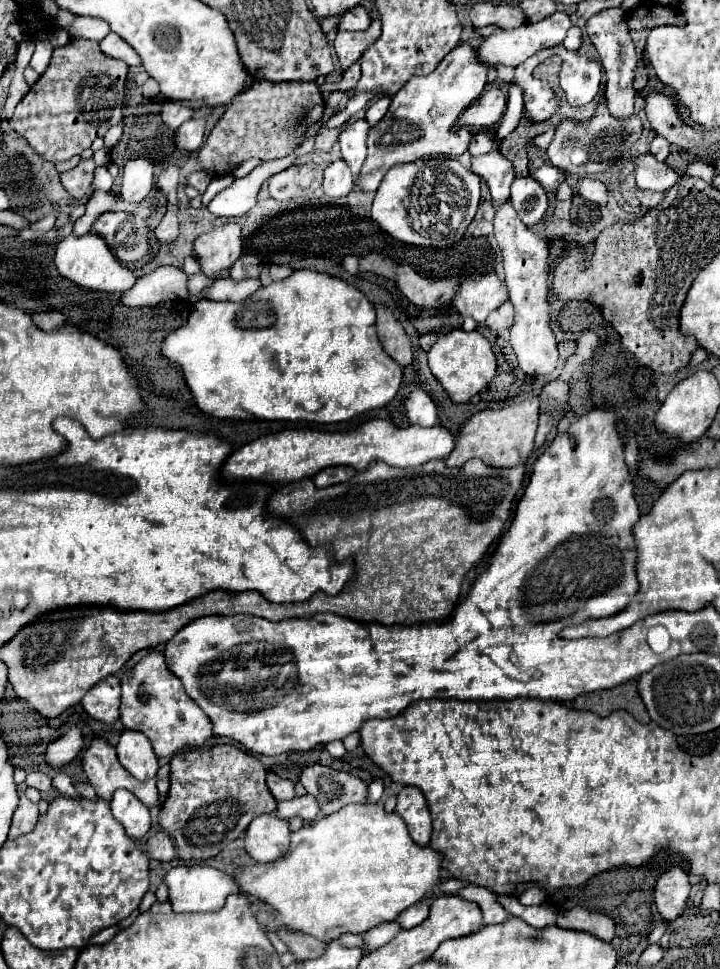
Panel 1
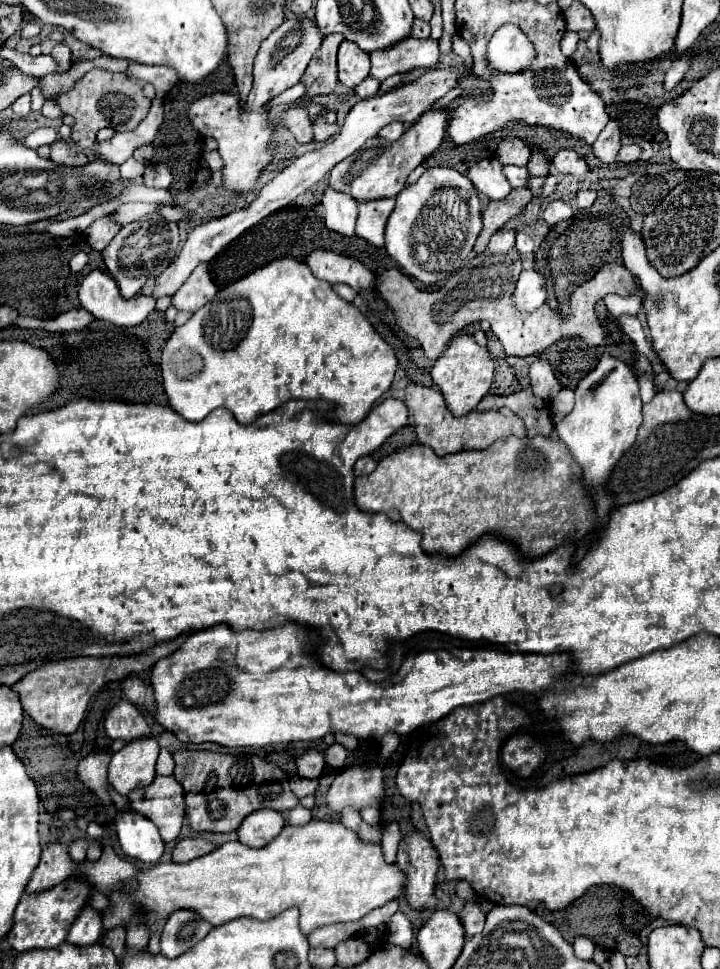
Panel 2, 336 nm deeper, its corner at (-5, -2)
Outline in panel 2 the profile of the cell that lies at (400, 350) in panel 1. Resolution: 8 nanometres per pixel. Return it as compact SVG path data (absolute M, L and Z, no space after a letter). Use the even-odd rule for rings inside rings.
M408 382L406 384L404 402L408 406L410 424L416 430L418 442L434 448L434 452L440 454L440 456L462 452L462 450L486 450L492 442L510 436L510 424L512 424L512 436L518 436L518 438L526 436L524 422L522 422L520 416L512 414L512 418L510 418L510 416L500 414L498 410L482 410L482 412L472 410L466 416L454 416L448 410L442 394L436 394L432 388L426 388L426 386L418 384L418 382Z

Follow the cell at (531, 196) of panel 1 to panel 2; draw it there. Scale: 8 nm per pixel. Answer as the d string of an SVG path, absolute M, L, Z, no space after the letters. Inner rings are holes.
M554 200L554 202L550 202L550 204L546 206L546 210L544 210L544 222L546 222L548 226L554 226L554 224L558 224L558 222L562 222L562 220L568 220L572 214L574 214L574 210L572 210L566 202Z

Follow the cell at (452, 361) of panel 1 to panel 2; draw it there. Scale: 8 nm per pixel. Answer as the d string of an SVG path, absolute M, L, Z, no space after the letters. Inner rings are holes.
M458 334L450 340L446 352L436 360L430 376L444 394L444 400L452 414L464 416L472 412L478 406L478 402L490 392L494 378L494 360L490 352L484 346L478 346L470 334Z

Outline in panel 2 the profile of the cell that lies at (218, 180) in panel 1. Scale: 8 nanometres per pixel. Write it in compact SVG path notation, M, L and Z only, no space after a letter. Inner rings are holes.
M134 158L126 160L122 166L120 166L120 174L124 180L136 180L136 178L142 178L144 174L144 166L140 162L136 162Z

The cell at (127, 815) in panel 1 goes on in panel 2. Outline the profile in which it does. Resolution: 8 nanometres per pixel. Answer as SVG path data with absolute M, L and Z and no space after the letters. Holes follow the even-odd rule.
M122 810L116 816L116 832L126 856L154 864L164 852L164 842L156 826L134 810Z

